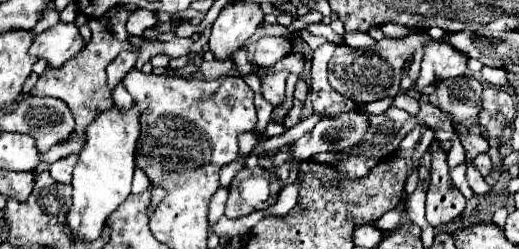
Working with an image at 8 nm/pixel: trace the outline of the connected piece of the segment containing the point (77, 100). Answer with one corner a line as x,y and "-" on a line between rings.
89,18
87,20
89,28
91,28
91,40
87,42
87,46
83,46
83,50
71,58
71,62
67,62
67,66
61,66
59,70
45,70
37,84
31,88
33,96
53,96
59,98
63,102
67,102
67,106
71,106
71,114
75,114
75,134
71,134
71,138
67,138
67,142
61,142
59,146
53,146
51,150
47,150
41,158
41,162
57,162
61,158
65,158
67,154
79,154
83,144
85,144
85,126
99,116
101,110
111,108
113,98
111,98
111,90
107,86
107,76
105,76
105,68
107,64
123,50
131,50
129,42
117,40
109,28
103,24
101,18

